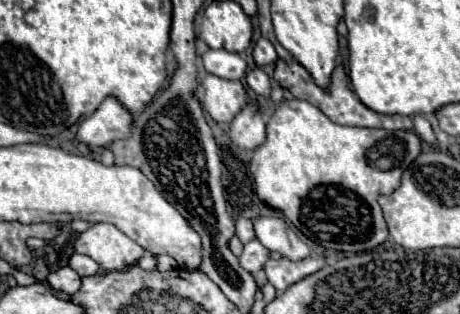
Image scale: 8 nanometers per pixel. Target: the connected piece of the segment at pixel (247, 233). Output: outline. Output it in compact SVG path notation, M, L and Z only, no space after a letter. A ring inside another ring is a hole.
M239 218L239 220L235 222L235 228L237 228L237 236L239 236L239 240L241 240L243 244L247 244L249 240L255 238L253 222L251 222L251 220L247 220L247 218Z

